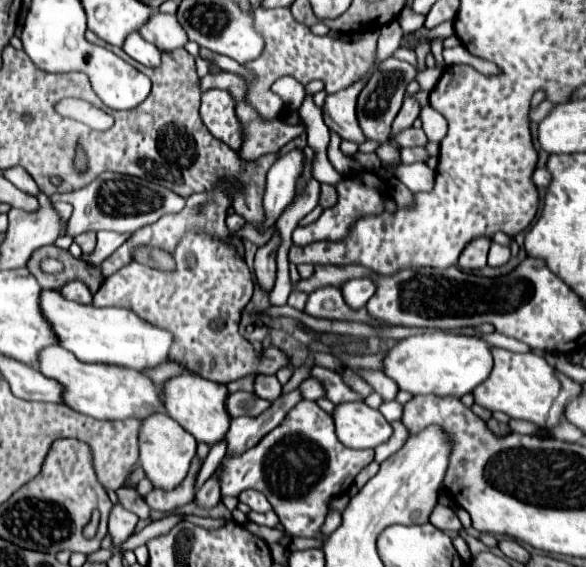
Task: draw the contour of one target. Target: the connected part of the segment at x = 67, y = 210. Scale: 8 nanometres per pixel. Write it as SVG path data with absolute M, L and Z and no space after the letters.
M53 203L53 207L55 207L57 215L63 219L63 231L61 231L61 235L65 235L67 233L67 221L71 217L71 205L69 203Z

